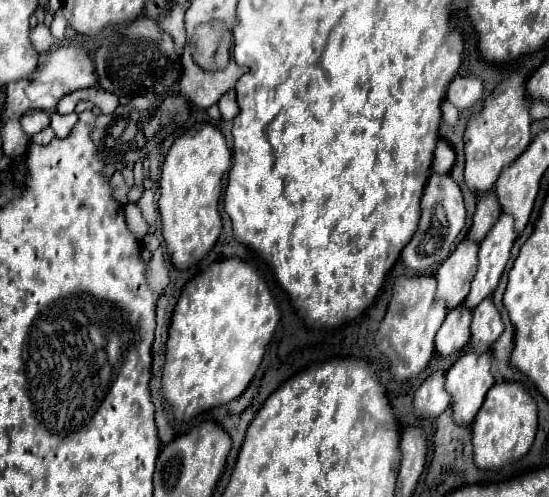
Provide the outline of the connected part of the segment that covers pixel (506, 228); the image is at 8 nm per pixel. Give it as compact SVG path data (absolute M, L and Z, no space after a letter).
M501 215L479 245L479 267L471 283L471 291L465 297L465 307L475 309L483 299L493 295L509 261L509 251L515 237L517 233L513 229L513 217Z

